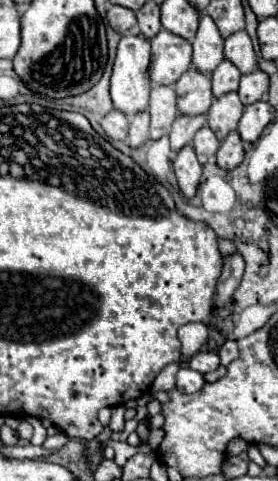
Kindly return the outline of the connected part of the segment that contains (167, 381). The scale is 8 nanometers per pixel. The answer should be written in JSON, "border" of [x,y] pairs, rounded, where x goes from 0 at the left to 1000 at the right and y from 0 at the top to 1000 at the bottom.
{"border":[[[640,755],[597,759],[597,763],[568,775],[568,784],[554,788],[540,813],[547,813],[547,817],[568,817],[568,813],[612,813],[612,809],[626,805],[626,796],[633,796],[633,775],[640,775],[640,767],[647,767]]]}

